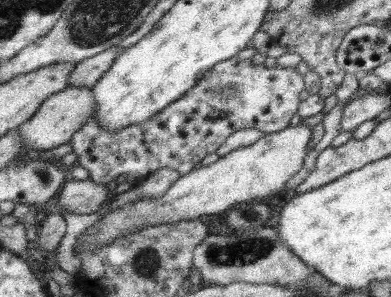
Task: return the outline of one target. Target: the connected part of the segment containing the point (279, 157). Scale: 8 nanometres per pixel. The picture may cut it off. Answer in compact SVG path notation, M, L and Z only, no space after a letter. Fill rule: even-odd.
M299 124L265 134L252 145L236 148L208 165L194 168L181 177L158 199L138 199L107 213L80 237L85 249L97 249L97 243L134 233L145 225L176 223L181 219L199 219L201 215L226 213L238 203L255 202L280 193L286 182L302 169L312 128Z

